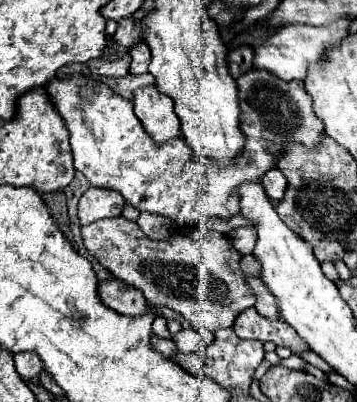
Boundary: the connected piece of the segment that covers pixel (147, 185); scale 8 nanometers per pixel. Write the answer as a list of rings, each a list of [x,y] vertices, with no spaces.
[[[252,69],[244,73],[238,79],[238,99],[240,99],[240,125],[246,135],[246,149],[244,157],[236,159],[194,159],[192,151],[186,149],[184,139],[174,139],[174,143],[164,143],[156,145],[148,133],[144,131],[140,119],[134,115],[132,101],[122,99],[120,95],[112,95],[112,90],[107,85],[88,80],[86,77],[68,77],[60,79],[54,77],[50,79],[46,87],[54,107],[62,115],[68,131],[70,131],[70,145],[72,145],[72,155],[74,155],[74,167],[76,171],[82,171],[90,185],[94,187],[106,187],[122,193],[126,203],[134,205],[140,213],[156,213],[172,219],[176,225],[188,225],[188,223],[204,223],[206,219],[218,217],[218,219],[230,219],[234,217],[240,207],[238,207],[238,195],[234,193],[234,187],[242,185],[244,181],[256,181],[262,179],[262,175],[276,167],[276,157],[282,151],[284,141],[298,141],[304,143],[306,147],[314,147],[320,143],[320,135],[324,131],[324,123],[314,115],[312,111],[312,99],[306,95],[306,89],[300,81],[282,81],[268,71],[258,71]]]

